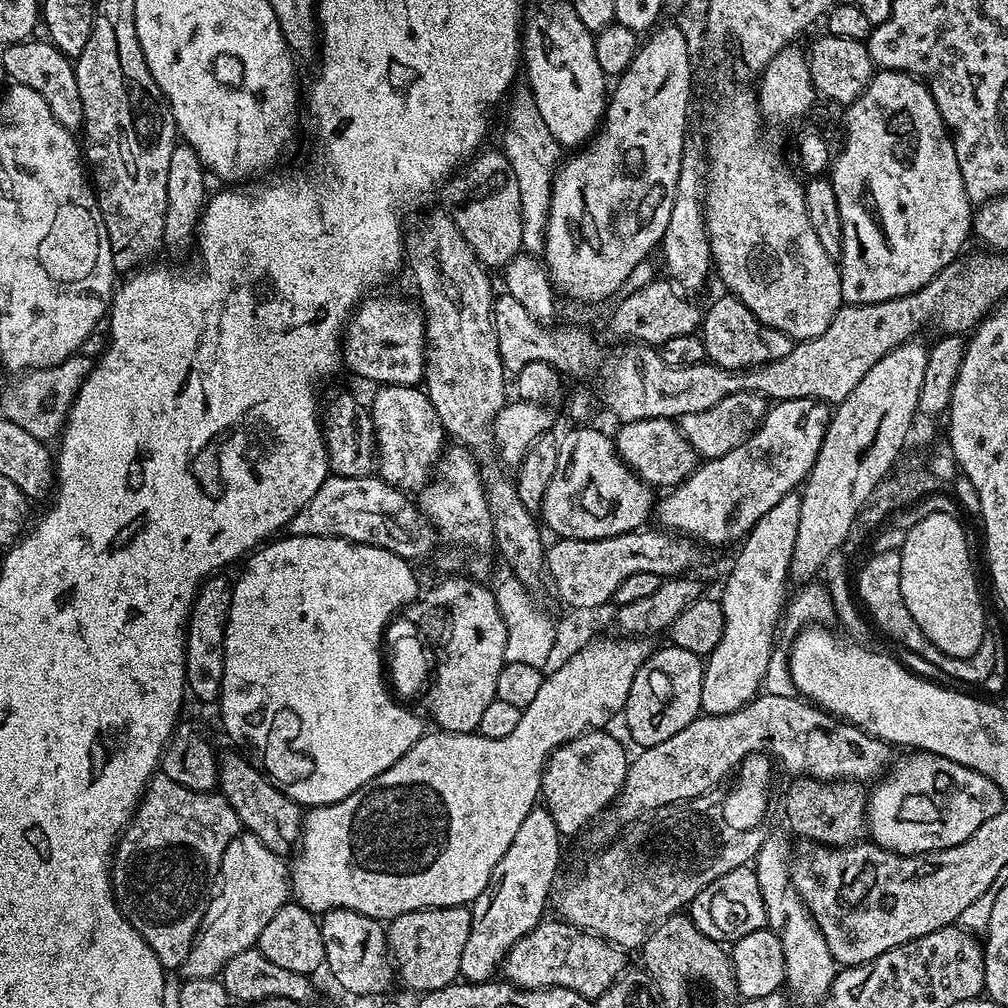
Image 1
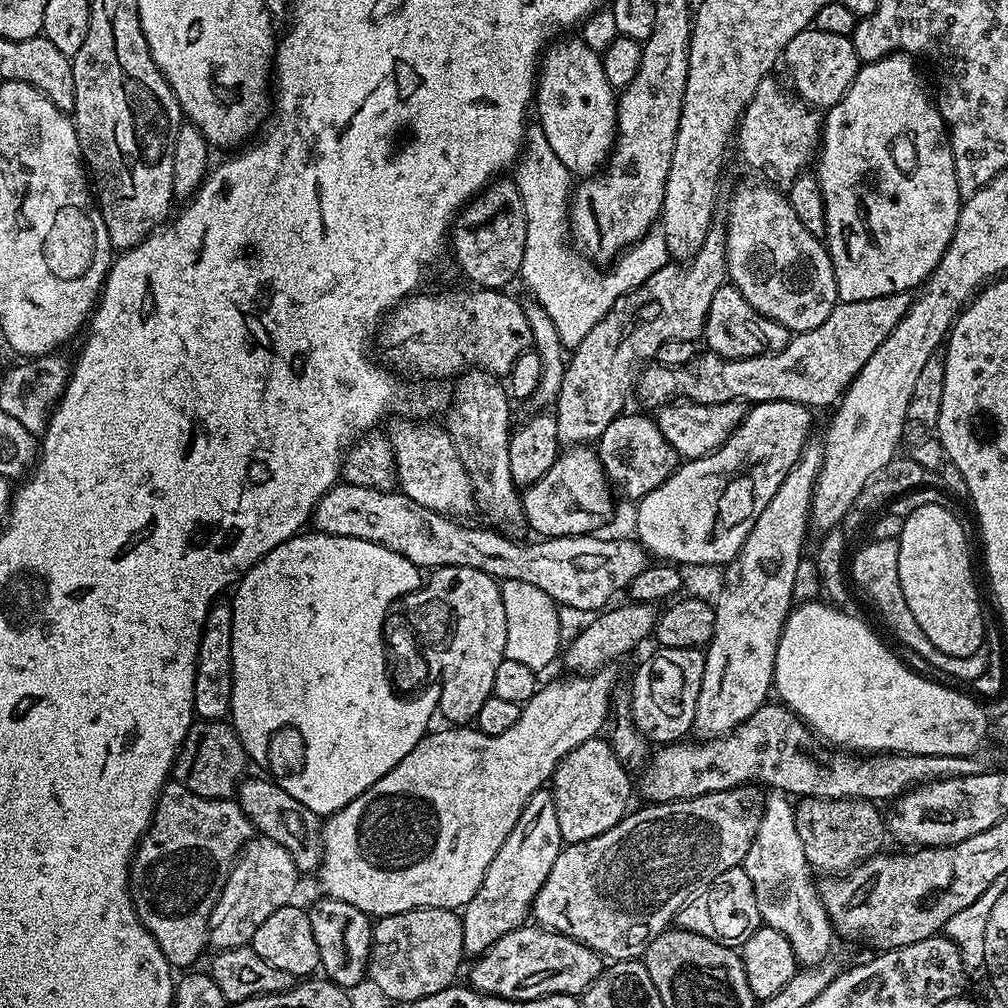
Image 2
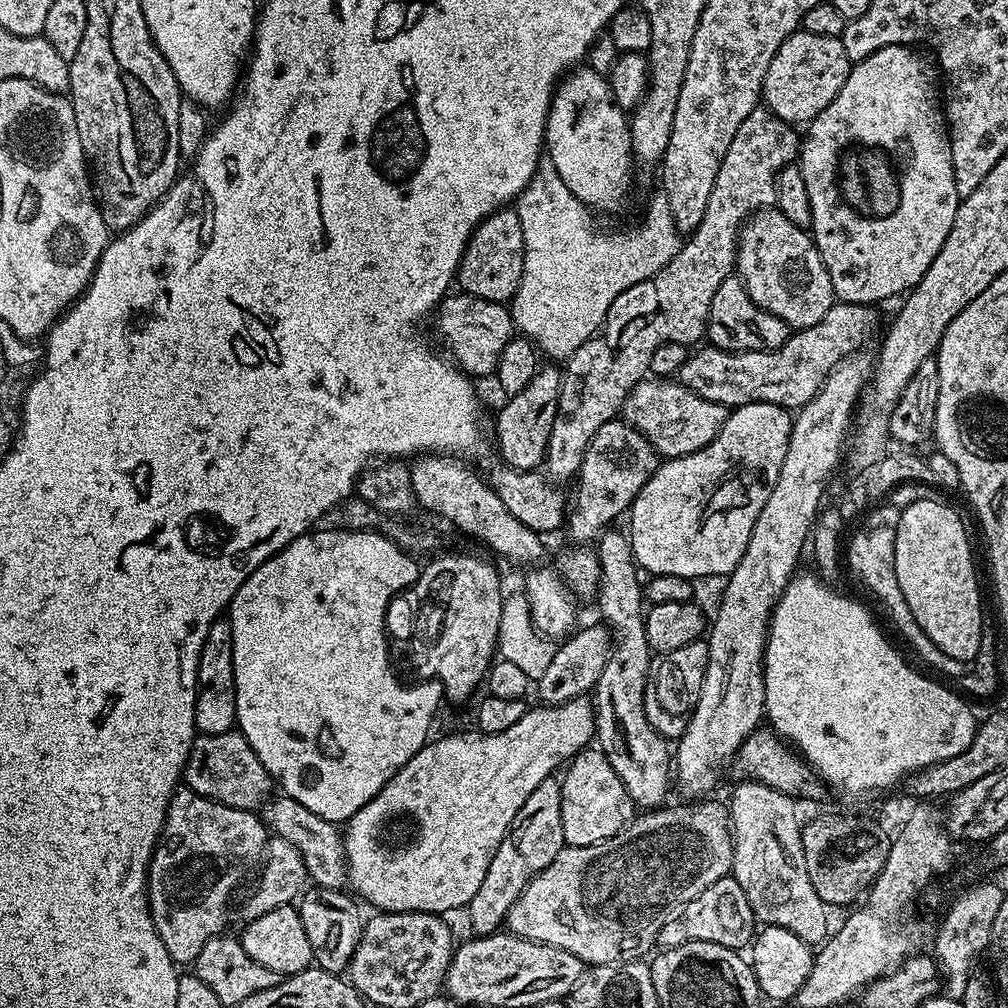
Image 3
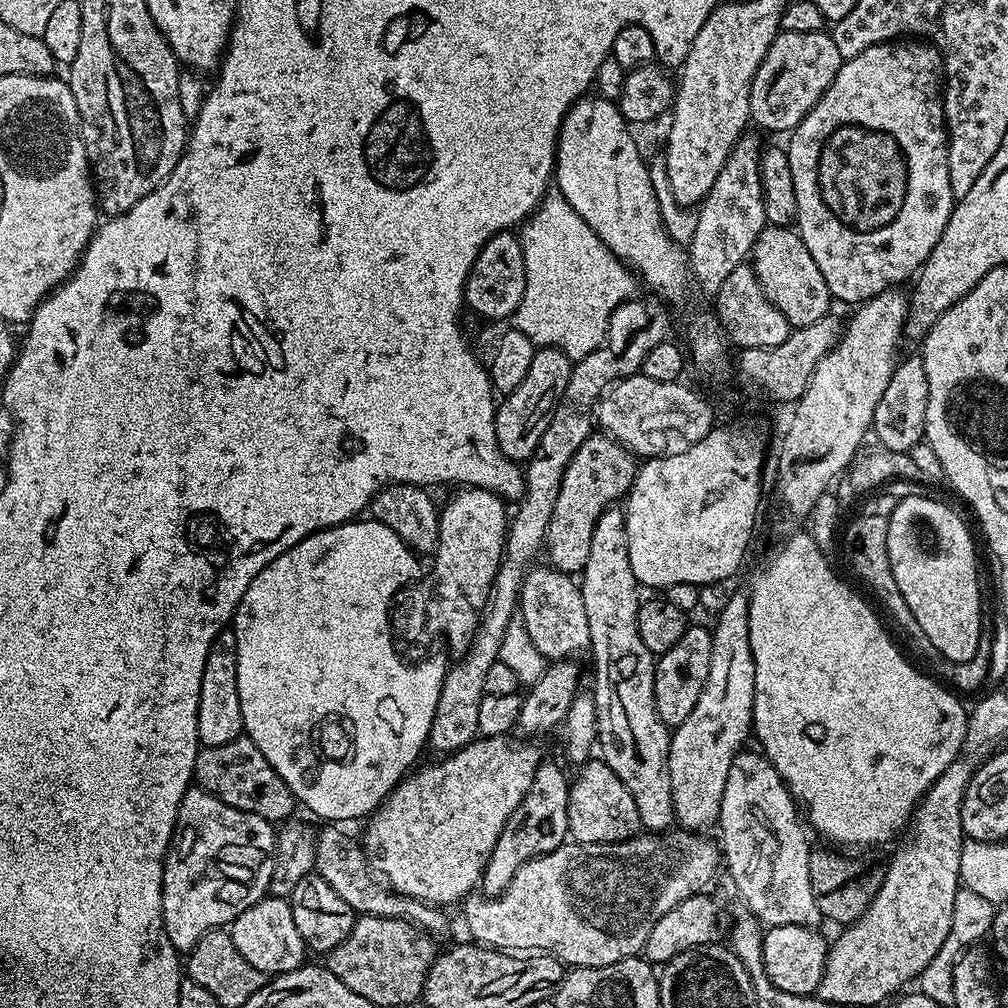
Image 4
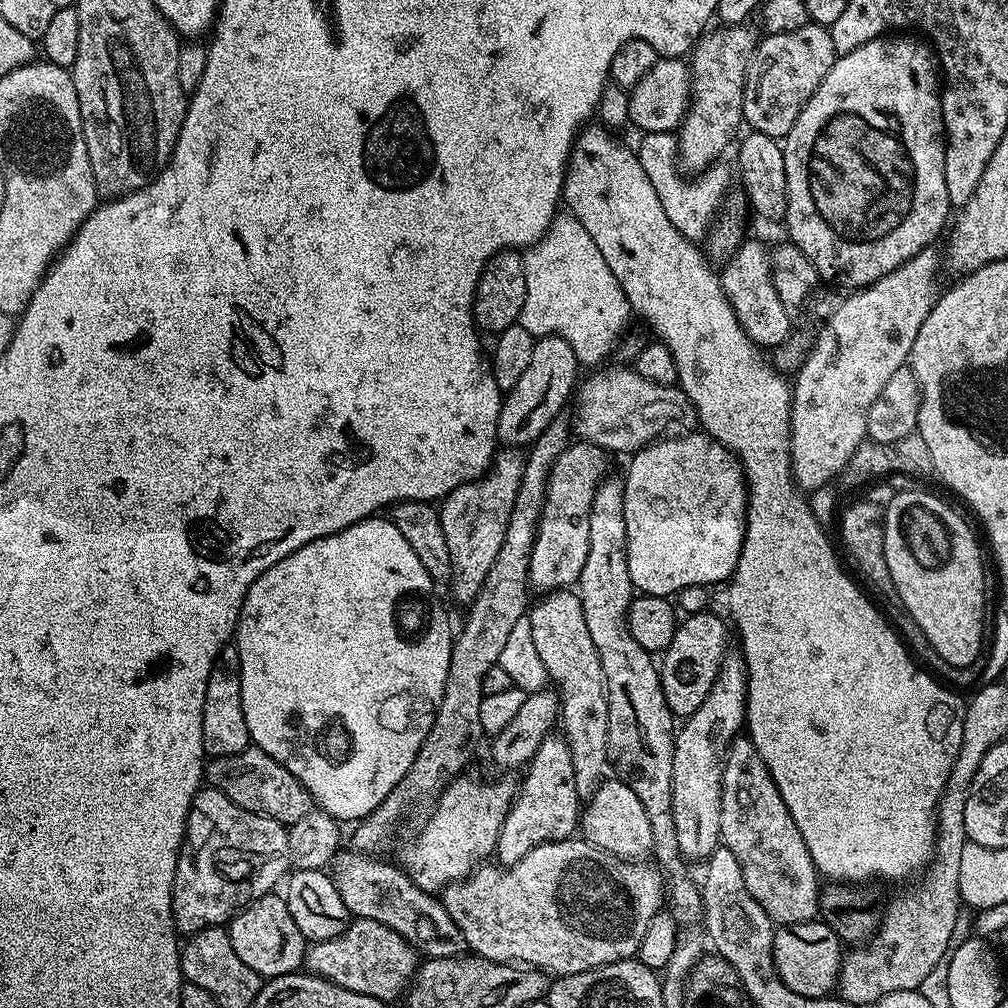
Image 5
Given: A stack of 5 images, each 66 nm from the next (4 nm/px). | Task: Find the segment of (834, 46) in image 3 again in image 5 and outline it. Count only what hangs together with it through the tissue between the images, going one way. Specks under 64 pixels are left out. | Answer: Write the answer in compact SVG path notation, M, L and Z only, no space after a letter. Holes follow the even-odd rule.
M808 23L798 30L790 30L786 34L768 34L757 43L754 54L748 63L748 73L744 79L744 97L742 110L744 111L743 123L754 132L761 132L767 136L783 138L787 136L790 126L802 114L802 106L818 90L822 78L830 74L830 66L834 66L838 53L834 50L832 33L825 25Z

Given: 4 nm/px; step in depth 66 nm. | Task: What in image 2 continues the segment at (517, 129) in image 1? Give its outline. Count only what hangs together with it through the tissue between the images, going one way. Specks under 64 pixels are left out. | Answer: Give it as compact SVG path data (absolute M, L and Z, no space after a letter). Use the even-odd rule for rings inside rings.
M538 126L529 129L517 170L514 179L526 215L526 249L519 277L524 280L535 303L554 322L561 344L573 348L624 298L621 292L616 292L612 300L608 300L608 296L596 300L596 292L600 292L596 284L608 284L612 274L616 276L616 272L620 272L620 266L614 262L608 271L604 271L569 244L574 177L559 161Z

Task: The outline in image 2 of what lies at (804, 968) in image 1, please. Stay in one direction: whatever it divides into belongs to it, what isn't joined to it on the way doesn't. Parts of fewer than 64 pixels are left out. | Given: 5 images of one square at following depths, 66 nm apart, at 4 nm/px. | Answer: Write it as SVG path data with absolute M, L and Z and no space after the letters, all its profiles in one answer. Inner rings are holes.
M772 794L772 797L765 802L764 812L759 813L760 825L756 830L756 836L752 839L750 850L744 855L742 867L746 870L746 874L750 874L750 882L754 886L754 898L758 898L759 919L767 927L778 930L778 934L782 934L782 938L786 938L786 942L790 942L796 955L797 965L814 968L827 961L824 959L827 958L828 951L832 948L834 929L826 914L824 904L820 901L820 893L814 880L812 884L814 872L808 867L808 859L802 850L802 838L798 838L798 826L793 805L791 803L788 805L787 802L789 803L780 794Z

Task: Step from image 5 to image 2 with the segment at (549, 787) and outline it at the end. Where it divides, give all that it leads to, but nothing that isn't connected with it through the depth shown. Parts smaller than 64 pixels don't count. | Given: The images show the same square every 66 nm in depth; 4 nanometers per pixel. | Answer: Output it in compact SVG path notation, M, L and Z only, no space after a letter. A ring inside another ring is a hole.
M551 791L535 792L530 798L530 802L526 802L518 822L514 822L514 830L510 830L506 842L502 842L502 850L498 850L498 854L494 854L494 862L490 862L490 870L486 870L486 878L482 878L482 886L478 886L478 894L474 894L474 898L470 898L470 902L462 909L464 922L462 938L464 939L465 953L469 957L481 956L487 948L494 946L494 942L498 942L498 938L510 934L527 921L524 919L529 919L538 890L542 890L550 870L554 870L554 858L558 858L561 847L558 814L554 810L554 798Z

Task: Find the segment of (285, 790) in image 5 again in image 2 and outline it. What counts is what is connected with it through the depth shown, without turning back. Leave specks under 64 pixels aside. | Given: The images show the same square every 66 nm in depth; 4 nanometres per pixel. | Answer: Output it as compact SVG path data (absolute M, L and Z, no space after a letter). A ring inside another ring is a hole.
M197 719L190 726L176 760L172 764L171 779L186 786L194 794L211 800L226 800L236 795L241 780L245 779L244 767L250 761L238 738L235 728L224 720Z

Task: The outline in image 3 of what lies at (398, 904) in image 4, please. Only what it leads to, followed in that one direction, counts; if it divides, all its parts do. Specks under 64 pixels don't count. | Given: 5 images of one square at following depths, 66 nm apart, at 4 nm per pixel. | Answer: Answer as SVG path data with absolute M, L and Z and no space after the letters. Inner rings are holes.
M283 794L276 795L273 795L263 805L264 827L272 836L290 842L290 846L294 846L294 850L298 850L298 854L302 854L308 871L308 880L313 885L322 888L343 889L346 884L346 857L341 829L333 821L323 820L318 814L306 810L306 806L302 806L294 798Z

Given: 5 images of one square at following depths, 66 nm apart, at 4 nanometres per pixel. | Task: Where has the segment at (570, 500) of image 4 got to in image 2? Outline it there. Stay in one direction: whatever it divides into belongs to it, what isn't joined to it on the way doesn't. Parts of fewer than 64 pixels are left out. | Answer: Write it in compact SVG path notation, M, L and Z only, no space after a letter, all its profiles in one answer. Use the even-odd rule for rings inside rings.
M621 414L606 426L598 441L598 455L604 472L609 481L624 496L629 496L632 502L638 502L650 490L662 486L666 478L678 467L678 457L674 446L666 442L662 430L656 425L655 419L648 416L628 416Z

